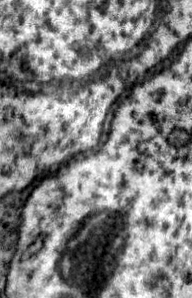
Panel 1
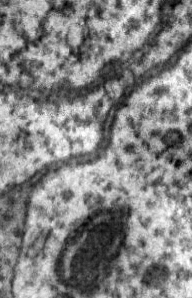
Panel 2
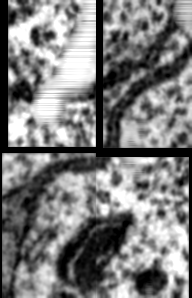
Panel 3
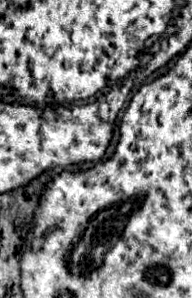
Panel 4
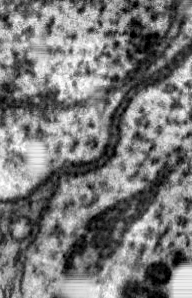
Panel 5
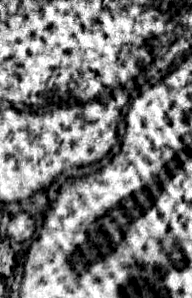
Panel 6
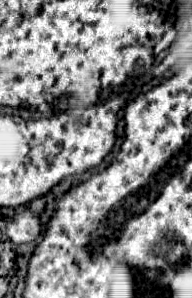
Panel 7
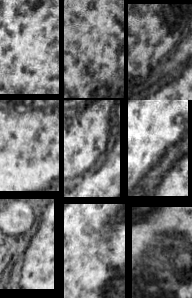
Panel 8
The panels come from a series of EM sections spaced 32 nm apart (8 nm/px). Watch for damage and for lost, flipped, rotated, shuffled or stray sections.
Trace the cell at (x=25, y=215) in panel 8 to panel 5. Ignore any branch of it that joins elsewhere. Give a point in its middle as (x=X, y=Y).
(x=20, y=229)

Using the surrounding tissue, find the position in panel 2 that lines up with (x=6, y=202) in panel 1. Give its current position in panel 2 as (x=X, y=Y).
(x=7, y=193)

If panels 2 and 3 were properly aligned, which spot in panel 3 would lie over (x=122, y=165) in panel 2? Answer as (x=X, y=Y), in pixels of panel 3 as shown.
(x=119, y=178)

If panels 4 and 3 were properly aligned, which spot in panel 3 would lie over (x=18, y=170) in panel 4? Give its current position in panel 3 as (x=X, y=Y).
(x=20, y=176)

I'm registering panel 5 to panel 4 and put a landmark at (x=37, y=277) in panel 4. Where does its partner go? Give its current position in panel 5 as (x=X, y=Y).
(x=35, y=282)

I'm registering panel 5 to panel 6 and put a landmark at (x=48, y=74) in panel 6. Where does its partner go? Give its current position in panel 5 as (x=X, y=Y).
(x=47, y=75)

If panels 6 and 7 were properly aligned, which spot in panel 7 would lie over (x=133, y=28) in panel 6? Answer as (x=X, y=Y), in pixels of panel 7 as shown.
(x=132, y=29)

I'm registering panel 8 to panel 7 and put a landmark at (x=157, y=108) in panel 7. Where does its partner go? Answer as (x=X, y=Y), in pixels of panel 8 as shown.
(x=151, y=105)

